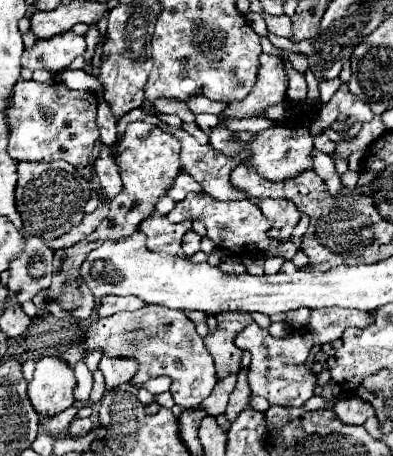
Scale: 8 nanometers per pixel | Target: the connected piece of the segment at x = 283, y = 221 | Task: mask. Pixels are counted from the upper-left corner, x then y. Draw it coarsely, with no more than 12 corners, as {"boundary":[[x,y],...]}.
{"boundary":[[260,199],[270,237],[288,241],[300,211],[288,199]]}

